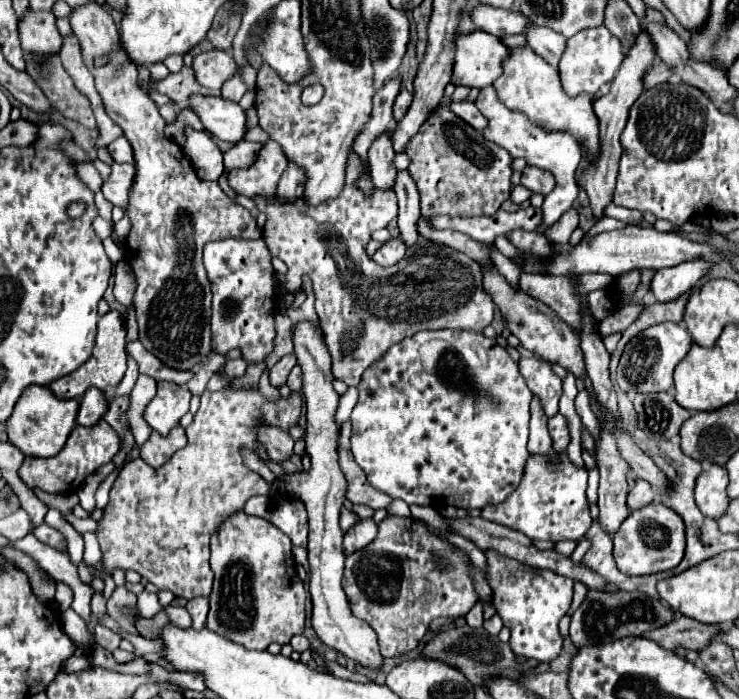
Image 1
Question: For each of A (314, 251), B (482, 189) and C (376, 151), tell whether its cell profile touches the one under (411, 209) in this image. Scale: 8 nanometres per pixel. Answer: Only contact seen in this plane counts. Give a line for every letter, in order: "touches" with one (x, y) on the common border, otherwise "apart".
A: touches (397, 202)
B: touches (418, 190)
C: touches (395, 181)

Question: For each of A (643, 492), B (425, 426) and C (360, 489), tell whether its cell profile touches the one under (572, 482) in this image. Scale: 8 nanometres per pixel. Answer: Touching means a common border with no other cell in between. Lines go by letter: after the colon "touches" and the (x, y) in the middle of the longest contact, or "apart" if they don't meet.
A: apart
B: touches (514, 490)
C: apart

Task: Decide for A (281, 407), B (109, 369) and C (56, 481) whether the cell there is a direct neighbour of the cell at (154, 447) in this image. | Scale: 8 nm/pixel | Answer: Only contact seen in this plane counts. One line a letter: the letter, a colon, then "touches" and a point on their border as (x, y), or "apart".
A: touches (169, 457)
B: apart
C: apart

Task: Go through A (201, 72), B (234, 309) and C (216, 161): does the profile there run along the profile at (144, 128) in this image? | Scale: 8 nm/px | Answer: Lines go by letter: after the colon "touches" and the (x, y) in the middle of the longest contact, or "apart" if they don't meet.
A: apart
B: touches (210, 282)
C: touches (195, 171)

